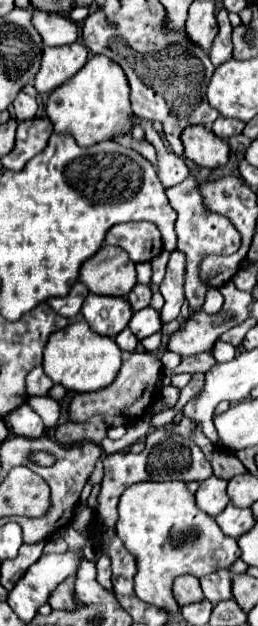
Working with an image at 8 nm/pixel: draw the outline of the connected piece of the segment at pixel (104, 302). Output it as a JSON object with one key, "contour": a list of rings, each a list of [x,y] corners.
{"contour":[[[89,294],[83,302],[81,314],[85,316],[93,332],[103,336],[117,336],[121,330],[127,328],[133,310],[125,298]]]}

